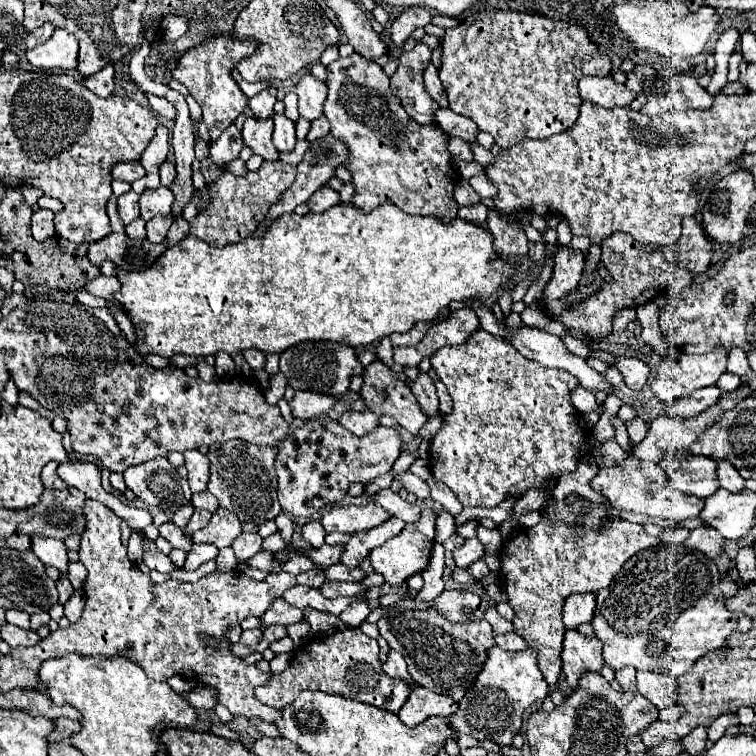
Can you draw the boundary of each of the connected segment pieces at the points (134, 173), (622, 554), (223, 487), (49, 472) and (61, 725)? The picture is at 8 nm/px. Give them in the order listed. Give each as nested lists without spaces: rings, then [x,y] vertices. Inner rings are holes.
[[[119,162],[111,170],[113,180],[125,180],[125,182],[135,182],[137,178],[145,176],[145,168],[139,162]]]
[[[547,516],[531,526],[519,528],[513,538],[503,546],[501,560],[501,582],[509,596],[509,604],[515,610],[513,626],[515,632],[537,650],[539,670],[543,672],[551,690],[557,690],[561,674],[561,644],[565,624],[561,620],[561,608],[569,594],[575,592],[597,592],[613,582],[613,576],[621,566],[645,548],[653,548],[661,538],[651,536],[641,524],[627,520],[605,520],[599,530],[587,530],[583,524],[551,522]]]
[[[243,440],[211,444],[207,454],[211,462],[211,478],[207,490],[219,500],[221,508],[231,510],[239,520],[247,520],[261,526],[265,520],[273,520],[281,512],[277,500],[275,456],[277,456],[277,448],[253,446]]]
[[[49,462],[45,468],[43,468],[43,474],[41,474],[41,480],[45,484],[45,488],[67,488],[67,484],[59,478],[57,474],[57,466],[59,462]]]
[[[57,718],[57,720],[53,720],[53,722],[55,722],[55,730],[47,736],[49,742],[65,740],[65,738],[69,738],[71,734],[75,734],[75,732],[79,730],[79,724],[73,722],[73,720],[69,720],[69,718]]]

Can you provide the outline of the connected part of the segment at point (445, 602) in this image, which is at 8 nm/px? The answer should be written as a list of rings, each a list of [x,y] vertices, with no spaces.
[[[443,590],[437,598],[431,600],[433,610],[437,610],[445,620],[453,624],[475,622],[483,618],[483,610],[487,602],[483,596],[473,592],[459,592],[459,590]]]

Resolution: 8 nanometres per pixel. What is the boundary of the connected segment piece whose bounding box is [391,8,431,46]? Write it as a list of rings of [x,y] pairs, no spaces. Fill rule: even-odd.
[[[407,8],[391,26],[391,40],[401,46],[413,30],[425,28],[431,22],[431,12],[427,8]]]

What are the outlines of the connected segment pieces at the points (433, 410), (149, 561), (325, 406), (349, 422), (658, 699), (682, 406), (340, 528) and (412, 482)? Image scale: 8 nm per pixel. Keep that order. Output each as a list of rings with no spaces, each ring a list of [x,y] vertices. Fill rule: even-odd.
[[[419,372],[417,380],[411,382],[411,390],[413,390],[417,402],[421,404],[423,412],[429,418],[433,418],[439,412],[439,398],[437,398],[437,390],[435,390],[435,384],[433,384],[431,376],[425,374],[425,372]]]
[[[153,542],[147,544],[147,550],[145,550],[145,556],[143,556],[143,562],[147,564],[149,570],[157,570],[157,572],[167,574],[167,576],[169,576],[171,572],[175,572],[175,570],[181,570],[181,568],[177,568],[177,566],[169,560],[169,556],[161,554],[159,550],[155,550],[155,544],[153,544]]]
[[[295,392],[291,400],[291,412],[297,420],[313,420],[325,412],[329,412],[343,396],[329,396],[317,392]]]
[[[349,410],[345,412],[341,418],[339,418],[339,424],[347,430],[351,430],[353,434],[367,434],[373,430],[373,426],[379,426],[379,418],[375,412],[371,410],[365,410],[365,412],[355,412],[355,410]]]
[[[637,672],[637,692],[643,694],[659,710],[675,704],[677,680],[661,672]]]
[[[707,386],[703,390],[695,390],[689,396],[679,398],[673,406],[671,406],[671,414],[673,416],[683,416],[683,418],[691,418],[693,414],[699,414],[711,406],[715,406],[721,400],[721,390],[717,386]]]
[[[373,502],[363,504],[363,506],[333,506],[329,512],[321,516],[321,526],[325,532],[345,532],[345,534],[355,534],[367,528],[373,528],[381,522],[385,522],[389,514],[381,508],[375,506]]]
[[[409,470],[395,474],[395,480],[401,484],[403,490],[415,494],[419,500],[427,500],[427,498],[429,498],[429,486],[427,486],[427,482],[423,482],[423,480],[417,478],[415,474],[411,474]]]

